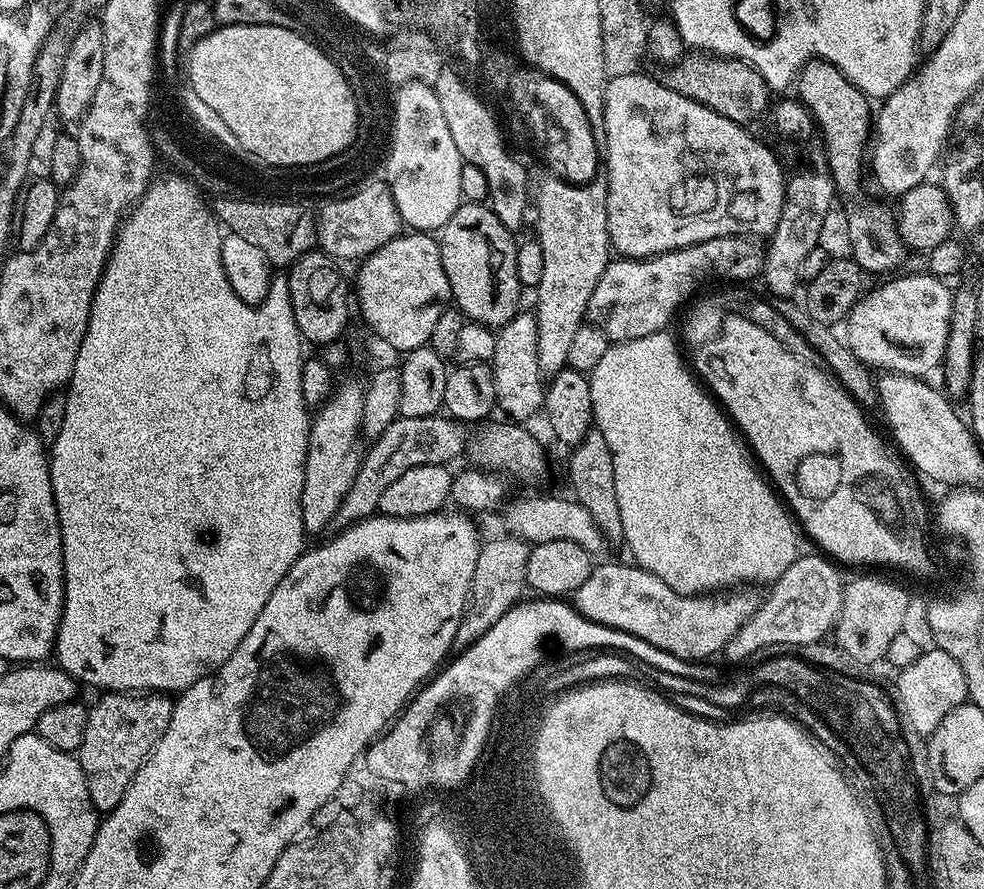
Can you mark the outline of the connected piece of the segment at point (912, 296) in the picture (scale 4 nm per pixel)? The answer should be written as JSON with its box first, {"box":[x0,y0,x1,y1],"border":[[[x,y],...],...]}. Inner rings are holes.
{"box":[846,275,953,378],"border":[[[905,275],[885,279],[888,281],[881,288],[874,289],[872,293],[869,291],[853,306],[846,317],[846,325],[848,324],[846,343],[849,350],[863,364],[867,364],[869,369],[880,368],[881,373],[896,372],[900,376],[924,378],[929,375],[927,372],[932,372],[935,368],[937,371],[944,362],[947,336],[950,334],[953,289],[949,285],[944,285],[947,283],[938,276]]]}

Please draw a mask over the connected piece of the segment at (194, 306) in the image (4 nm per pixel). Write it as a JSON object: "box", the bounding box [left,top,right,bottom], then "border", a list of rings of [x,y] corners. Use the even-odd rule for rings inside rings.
{"box":[50,174,312,694],"border":[[[171,174],[165,180],[157,179],[149,183],[144,195],[136,201],[134,207],[125,215],[116,243],[112,245],[112,252],[108,255],[108,265],[104,267],[102,278],[96,287],[94,302],[90,306],[90,318],[86,326],[86,334],[82,338],[82,346],[78,346],[78,358],[74,362],[74,374],[66,388],[66,422],[62,422],[62,434],[50,444],[50,467],[52,470],[52,493],[56,503],[56,513],[62,534],[62,554],[64,555],[64,612],[60,616],[60,623],[56,629],[56,647],[54,649],[55,663],[64,672],[69,672],[81,684],[89,684],[92,688],[100,688],[104,692],[131,692],[143,694],[145,692],[162,692],[165,694],[179,694],[185,692],[194,682],[204,676],[209,676],[238,650],[242,638],[250,634],[250,626],[258,622],[262,614],[262,606],[266,606],[270,594],[274,594],[274,586],[286,578],[290,566],[305,551],[306,533],[302,522],[302,486],[304,485],[304,463],[308,453],[308,439],[312,429],[312,416],[308,403],[302,396],[302,366],[306,359],[305,345],[292,313],[290,300],[290,286],[288,277],[284,274],[273,275],[269,286],[268,296],[256,307],[248,305],[238,298],[227,281],[226,270],[222,262],[222,225],[216,219],[215,211],[204,201],[205,193],[199,187],[195,188],[193,181],[184,174]]]}

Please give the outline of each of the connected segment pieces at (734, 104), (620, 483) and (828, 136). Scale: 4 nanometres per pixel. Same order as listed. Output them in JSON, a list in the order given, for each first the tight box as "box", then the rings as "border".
[{"box":[667,54,770,126],"border":[[[685,54],[667,69],[668,87],[680,92],[686,98],[702,102],[702,106],[710,106],[718,114],[730,118],[736,124],[752,126],[760,115],[770,108],[770,89],[762,71],[751,68],[744,58],[729,58],[715,54]]]},{"box":[588,330,801,596],"border":[[[665,330],[646,334],[646,338],[613,343],[588,376],[594,427],[602,434],[602,438],[606,438],[607,444],[610,445],[610,454],[614,454],[614,487],[618,490],[618,510],[622,510],[624,544],[632,551],[631,559],[636,567],[654,574],[654,578],[662,578],[662,582],[666,582],[670,590],[678,590],[678,594],[683,596],[716,594],[721,590],[735,589],[737,586],[757,586],[756,584],[764,583],[767,585],[769,582],[775,582],[796,561],[797,556],[801,555],[801,533],[798,531],[797,521],[782,503],[781,497],[774,491],[765,473],[758,467],[749,445],[742,439],[741,433],[734,427],[723,407],[702,387],[701,381],[686,363],[681,345],[678,340],[676,345],[676,340],[670,333],[671,331]]]},{"box":[796,58,874,196],"border":[[[813,58],[807,61],[796,76],[797,97],[811,112],[817,127],[824,134],[826,144],[826,166],[837,191],[852,196],[862,184],[862,170],[866,168],[866,153],[870,148],[870,137],[874,123],[874,108],[869,97],[849,82],[832,63]]]}]

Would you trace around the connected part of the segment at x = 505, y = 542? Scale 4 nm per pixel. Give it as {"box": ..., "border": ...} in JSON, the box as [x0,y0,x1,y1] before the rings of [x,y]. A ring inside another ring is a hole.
{"box":[452,537,531,653],"border":[[[491,537],[481,545],[478,563],[474,570],[471,593],[468,595],[468,604],[464,608],[462,622],[454,636],[452,649],[461,653],[478,640],[502,615],[509,612],[514,605],[521,603],[528,590],[528,575],[526,562],[529,558],[531,545],[516,537]]]}

